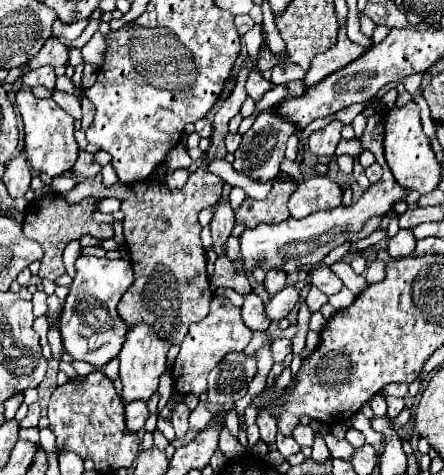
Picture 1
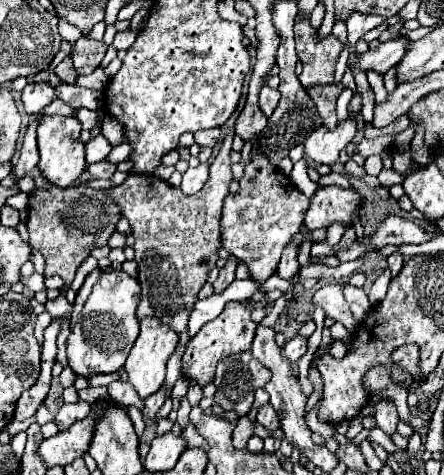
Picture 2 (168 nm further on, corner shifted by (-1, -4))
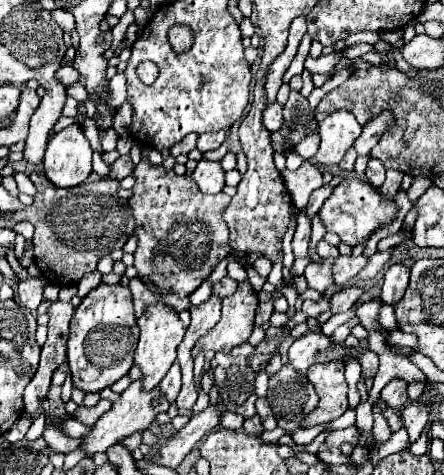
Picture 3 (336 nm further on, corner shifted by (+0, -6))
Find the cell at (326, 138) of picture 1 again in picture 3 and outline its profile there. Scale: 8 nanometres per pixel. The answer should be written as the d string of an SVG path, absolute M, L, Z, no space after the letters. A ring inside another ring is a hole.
M348 110L332 112L328 118L324 118L318 124L320 148L314 156L314 160L324 166L338 164L344 158L346 150L360 136L360 130L362 130L362 126L356 122L352 112L348 112Z

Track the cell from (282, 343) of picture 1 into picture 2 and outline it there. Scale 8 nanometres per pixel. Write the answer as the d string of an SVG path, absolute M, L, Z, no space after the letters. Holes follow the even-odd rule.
M295 336L293 340L289 340L285 346L283 346L283 356L289 360L289 362L297 362L307 350L307 338L301 338L301 336Z

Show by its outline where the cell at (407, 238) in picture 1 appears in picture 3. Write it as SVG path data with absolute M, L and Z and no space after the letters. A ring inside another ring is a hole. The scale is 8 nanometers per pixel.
M404 264L390 266L384 274L380 300L390 306L394 306L398 300L402 300L406 288L408 288L408 278L410 278L410 270Z

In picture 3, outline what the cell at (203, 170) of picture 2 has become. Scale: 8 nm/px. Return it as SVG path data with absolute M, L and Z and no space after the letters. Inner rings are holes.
M200 160L196 170L194 170L194 180L204 194L218 194L224 188L224 170L220 162L212 160Z

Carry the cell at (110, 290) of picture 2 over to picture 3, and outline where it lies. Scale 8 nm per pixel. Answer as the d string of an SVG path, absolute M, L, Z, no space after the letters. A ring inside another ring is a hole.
M102 282L86 298L82 298L82 304L76 308L76 314L70 322L68 366L72 374L72 384L86 394L100 392L112 386L134 366L136 342L138 324L130 290L122 284L108 286Z

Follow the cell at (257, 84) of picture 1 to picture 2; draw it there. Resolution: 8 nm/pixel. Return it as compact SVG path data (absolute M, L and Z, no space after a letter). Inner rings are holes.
M265 84L265 86L261 88L261 92L259 92L259 106L261 106L263 114L265 114L265 116L271 116L271 112L273 112L275 106L277 106L277 102L279 102L279 92L273 90L273 88L269 88L269 86Z

